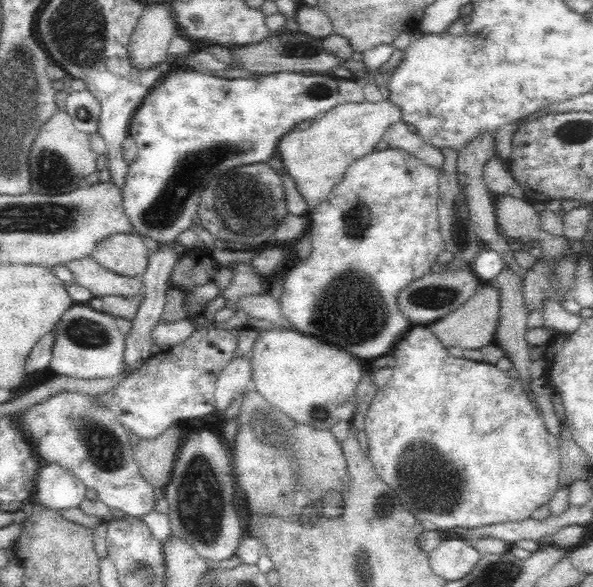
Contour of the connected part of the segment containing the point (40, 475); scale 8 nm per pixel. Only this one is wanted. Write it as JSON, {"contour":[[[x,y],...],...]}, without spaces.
{"contour":[[[53,462],[45,464],[36,473],[33,502],[52,510],[80,507],[85,499],[87,486],[83,482]]]}

